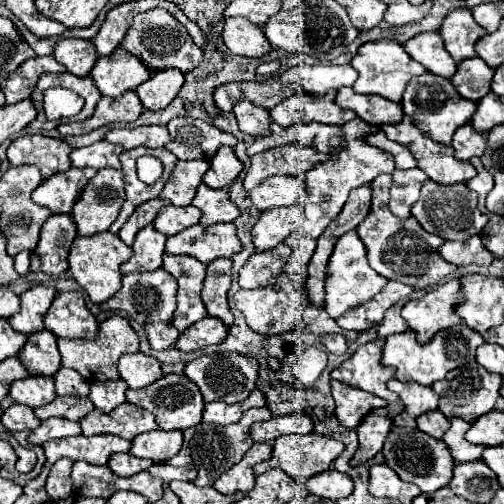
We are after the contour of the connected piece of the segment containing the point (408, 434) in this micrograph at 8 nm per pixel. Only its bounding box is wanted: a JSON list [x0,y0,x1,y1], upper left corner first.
[382,427,452,493]

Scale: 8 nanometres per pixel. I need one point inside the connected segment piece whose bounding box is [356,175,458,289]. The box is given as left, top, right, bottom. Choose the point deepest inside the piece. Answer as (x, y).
(400, 249)

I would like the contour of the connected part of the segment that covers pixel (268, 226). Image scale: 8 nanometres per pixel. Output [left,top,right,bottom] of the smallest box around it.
[252,203,304,251]

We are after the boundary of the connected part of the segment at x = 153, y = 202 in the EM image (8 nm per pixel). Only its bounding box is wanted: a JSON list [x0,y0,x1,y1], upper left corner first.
[118,199,168,245]

